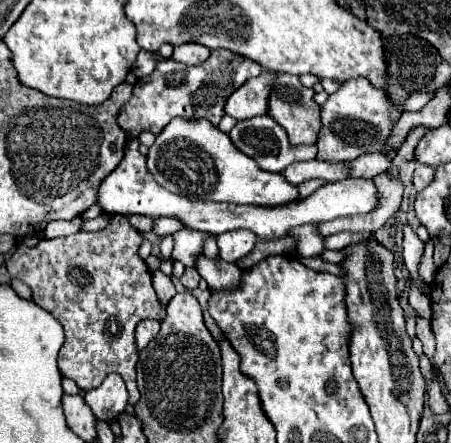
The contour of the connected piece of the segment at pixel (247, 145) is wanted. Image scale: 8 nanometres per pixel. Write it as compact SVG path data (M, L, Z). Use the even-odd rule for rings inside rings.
M262 114L262 116L256 116L256 118L250 118L250 120L242 120L242 122L236 122L236 126L230 130L230 138L234 142L234 146L248 154L250 158L254 158L258 162L258 166L262 170L268 170L268 172L282 172L286 166L294 164L294 162L306 162L306 160L314 160L318 148L316 146L298 146L298 148L292 148L288 144L288 134L284 132L282 126L278 126L272 116L268 114Z

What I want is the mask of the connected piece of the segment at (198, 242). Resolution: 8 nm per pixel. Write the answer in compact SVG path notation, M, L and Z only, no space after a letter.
M184 228L174 234L174 260L180 260L186 268L196 268L198 256L202 256L202 246L208 238L216 238L210 232L198 232L192 228Z

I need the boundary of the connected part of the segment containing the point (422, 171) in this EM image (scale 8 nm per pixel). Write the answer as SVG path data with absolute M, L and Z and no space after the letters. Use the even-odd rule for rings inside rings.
M418 164L416 166L416 172L414 172L414 186L416 190L424 190L434 178L434 168L432 166L424 166L424 164Z

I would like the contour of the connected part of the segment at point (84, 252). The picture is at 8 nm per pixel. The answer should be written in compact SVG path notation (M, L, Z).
M114 216L108 228L98 232L78 232L66 238L44 238L38 246L18 246L16 252L6 260L8 274L12 278L22 280L32 290L32 300L50 312L64 328L66 340L58 354L58 368L62 376L74 380L82 390L92 390L102 384L102 380L110 372L118 372L126 388L130 392L130 404L140 400L140 392L136 388L136 362L138 352L134 344L134 328L140 320L152 318L162 322L166 316L166 308L160 304L154 288L152 288L152 272L146 262L138 256L138 248L142 242L142 234L130 226L126 216Z

